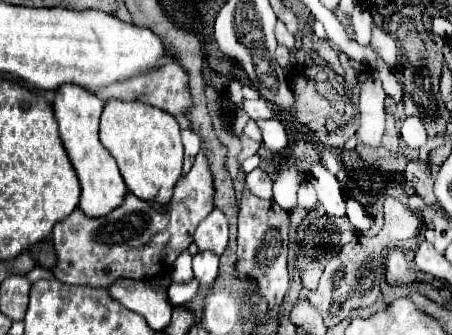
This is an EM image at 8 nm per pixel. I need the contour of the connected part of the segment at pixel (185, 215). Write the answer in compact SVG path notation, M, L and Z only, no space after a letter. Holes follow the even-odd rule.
M201 147L199 155L195 157L193 169L189 171L189 175L179 179L175 187L175 195L171 203L167 203L167 207L155 207L151 203L143 203L141 199L135 199L131 193L127 193L123 207L119 207L119 211L103 219L83 219L83 215L79 215L79 209L75 209L73 215L59 221L53 229L53 241L57 251L57 265L53 269L55 279L67 285L109 287L117 279L151 279L157 275L165 277L171 273L175 259L193 243L193 233L197 225L211 213L211 209L213 209L213 183ZM103 233L109 235L109 241L103 239Z

